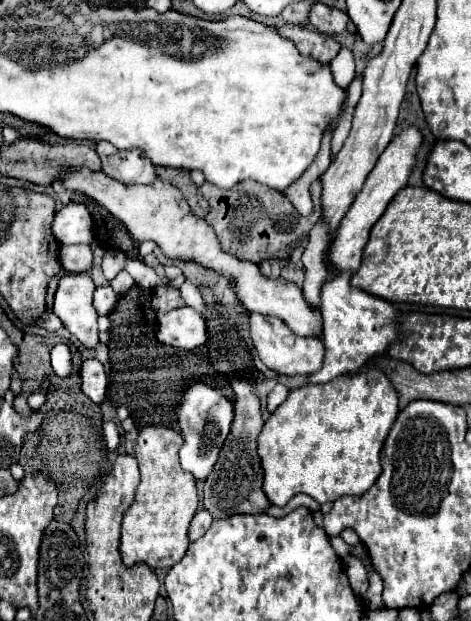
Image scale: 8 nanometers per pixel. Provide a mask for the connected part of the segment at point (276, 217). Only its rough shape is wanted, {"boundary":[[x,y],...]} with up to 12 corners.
{"boundary":[[252,180],[204,182],[222,248],[260,264],[290,256],[320,218]]}

